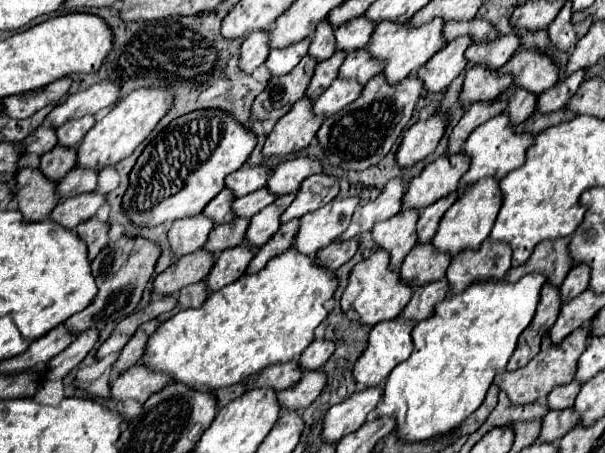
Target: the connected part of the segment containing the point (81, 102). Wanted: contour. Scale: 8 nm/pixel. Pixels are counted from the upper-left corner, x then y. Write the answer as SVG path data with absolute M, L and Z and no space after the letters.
M109 80L97 82L87 90L71 94L63 104L59 104L45 118L45 124L59 128L61 124L65 124L73 118L81 118L85 114L97 114L99 110L113 106L119 100L119 92L121 92L121 88L115 82L109 82Z

